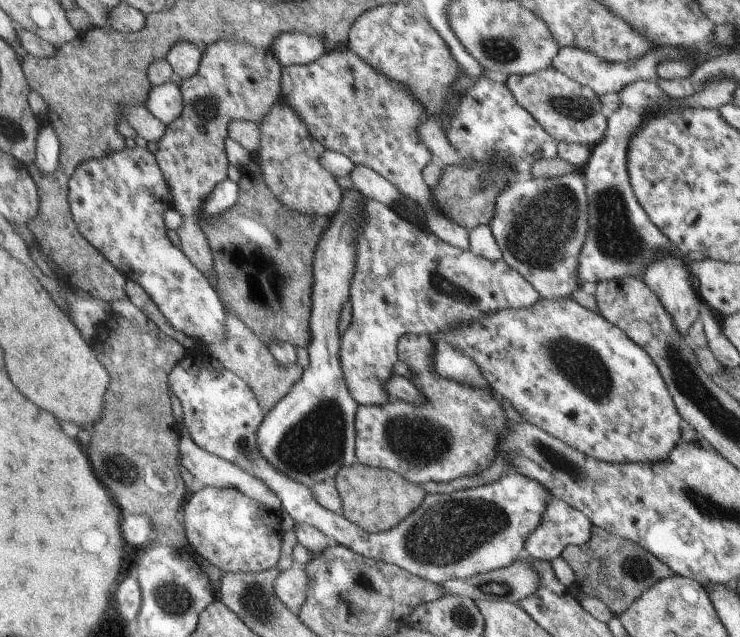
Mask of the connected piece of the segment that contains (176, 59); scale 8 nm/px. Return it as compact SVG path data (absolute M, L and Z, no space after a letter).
M181 40L177 42L167 59L174 67L175 72L183 79L198 74L204 58L204 47L198 43Z

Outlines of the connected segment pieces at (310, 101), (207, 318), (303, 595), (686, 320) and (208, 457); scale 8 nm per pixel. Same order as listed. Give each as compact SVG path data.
M346 45L327 51L314 62L305 65L287 66L283 69L282 100L292 107L299 119L307 125L309 133L328 151L336 151L347 156L355 165L361 164L372 168L391 182L402 195L415 201L422 209L426 227L444 242L452 246L469 249L468 230L452 220L437 203L437 198L422 179L422 169L428 162L435 160L430 150L414 133L416 123L428 119L423 105L415 101L411 93L400 83L384 78L367 62L364 62Z
M152 145L126 147L104 158L90 159L73 172L69 197L74 218L82 234L99 248L128 279L137 280L158 303L173 326L202 344L227 339L227 310L220 294L188 253L171 237L164 212L148 208L130 194L122 194L114 180L120 172L162 172L163 167Z
M292 566L280 573L276 579L277 595L282 602L297 612L307 600L308 575L303 566Z
M662 254L643 273L644 280L671 315L676 330L686 339L688 328L701 314L701 304L690 288L689 269L677 255Z
M184 429L181 437L181 458L185 468L187 468L195 480L199 482L200 487L238 489L240 492L268 506L268 508L271 508L274 512L279 508L285 509L285 504L282 502L282 499L264 481L256 478L256 475L246 472L243 468L240 468L237 464L230 462L228 459L222 458L202 448L193 439L190 432Z

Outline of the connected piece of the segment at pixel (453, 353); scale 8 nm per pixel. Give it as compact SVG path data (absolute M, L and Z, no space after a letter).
M436 340L435 371L444 378L456 379L477 387L486 387L494 393L487 380L482 376L479 365L468 355L460 353L451 344Z

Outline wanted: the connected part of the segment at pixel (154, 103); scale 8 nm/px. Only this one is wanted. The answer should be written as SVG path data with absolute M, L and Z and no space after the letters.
M170 82L162 86L151 85L147 105L169 127L183 116L187 104L180 86Z

